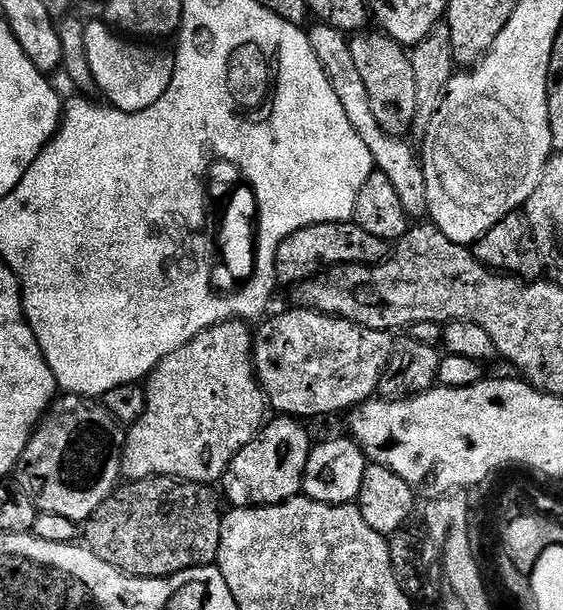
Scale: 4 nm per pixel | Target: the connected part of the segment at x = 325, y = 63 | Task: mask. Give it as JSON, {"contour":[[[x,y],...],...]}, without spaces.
{"contour":[[[321,23],[311,24],[308,36],[316,59],[320,59],[320,67],[324,67],[324,75],[328,75],[328,83],[332,91],[336,91],[336,99],[340,99],[340,107],[344,107],[344,115],[348,115],[348,123],[352,123],[364,147],[368,147],[368,152],[374,160],[375,170],[388,175],[388,180],[392,182],[400,203],[404,203],[407,218],[425,218],[428,207],[428,183],[424,179],[421,156],[416,152],[415,146],[413,149],[409,145],[409,140],[388,135],[388,131],[380,127],[376,114],[372,111],[372,103],[368,99],[368,87],[364,87],[360,71],[356,71],[356,62],[352,59],[350,37],[341,33],[339,29],[333,29],[330,25]]]}

